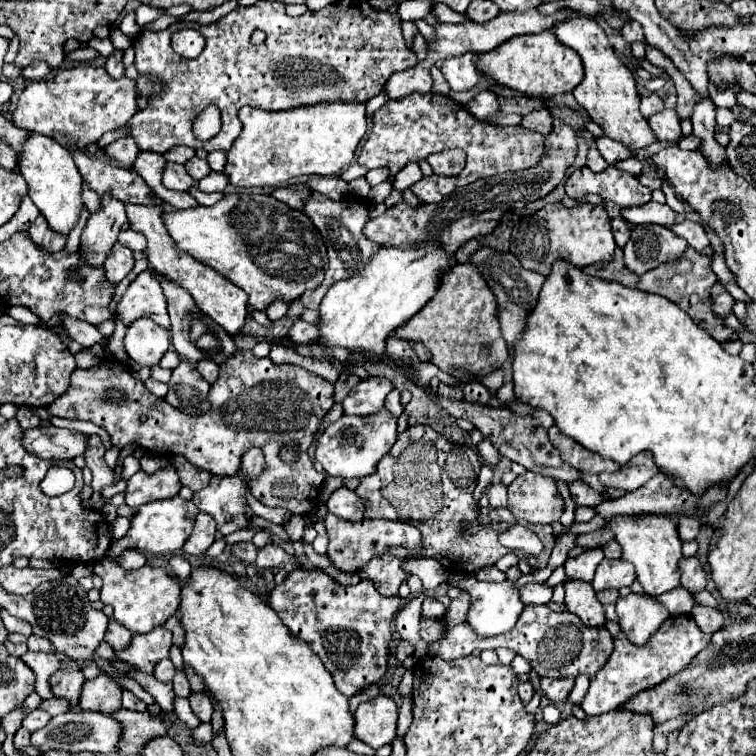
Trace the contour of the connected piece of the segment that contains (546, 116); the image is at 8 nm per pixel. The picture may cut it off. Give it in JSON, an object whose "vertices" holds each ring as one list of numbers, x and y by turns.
{"vertices":[[541,110,541,112,533,112,533,114,525,116,523,122,521,122,521,126,529,128,529,130,535,130,535,132,539,132,539,134,545,136,553,128,553,118,551,118,549,110]]}

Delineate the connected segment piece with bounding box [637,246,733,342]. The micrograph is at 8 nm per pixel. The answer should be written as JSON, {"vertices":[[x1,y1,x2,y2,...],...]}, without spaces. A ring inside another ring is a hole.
{"vertices":[[689,246,681,258,671,260,671,262,663,262,661,266,645,272,641,276,637,288,669,298,681,310,685,310,693,318,693,322,697,326,709,330,709,334,713,334,713,338,717,342,723,342,723,340,729,340,733,336,733,330,727,328,723,324,723,318,715,316,713,310,711,310,711,306,713,306,713,302,711,302,711,288,713,288,715,282,717,282,717,276,711,270,711,258,705,256,705,254,699,254,697,250,691,250,691,246]]}

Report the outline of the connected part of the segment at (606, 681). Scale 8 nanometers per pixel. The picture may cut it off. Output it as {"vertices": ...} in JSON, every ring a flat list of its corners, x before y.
{"vertices":[[671,616,667,618,661,628,649,638,645,646,633,644,627,634,621,630,619,636,615,638,615,648,613,654,609,656,609,662,601,670,601,674,591,678,591,686,587,692,587,698,583,702,583,710,589,716,599,716,603,712,615,710,621,706,629,696,653,688,665,678,673,676,675,672,683,670,691,658,701,652,707,644,711,642,711,634,705,634,699,630,699,626,693,622,693,616]]}

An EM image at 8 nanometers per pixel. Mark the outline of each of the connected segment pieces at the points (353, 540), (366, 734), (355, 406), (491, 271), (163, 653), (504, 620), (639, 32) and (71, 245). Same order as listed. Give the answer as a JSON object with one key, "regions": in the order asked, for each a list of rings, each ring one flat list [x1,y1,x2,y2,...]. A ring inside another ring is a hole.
{"regions":[[[333,514,325,516,325,528,329,536,327,556,335,568,343,572,359,572,371,558,385,554,391,548,407,548,407,550,421,550,423,540,421,532,407,524,407,522,391,522,391,520,361,520,361,522,345,522]],[[383,694,359,704,359,708,355,710,355,738,359,738,375,750,393,742,397,728,395,724,397,706,391,698]],[[367,378,361,380,343,400,345,414,369,416,385,406,387,394,393,390,393,382,387,378]],[[479,248,477,252,471,254,469,262,477,266,477,270,485,278,487,286,493,290,493,294,497,298,497,306,499,306,497,316,499,316,503,338,507,344,513,342,513,338,517,338,517,334,521,334,521,326,525,326,525,314,529,314,529,308,533,308,533,302,537,300,537,294,541,290,541,282,545,280,545,276,541,276,533,270,525,270,515,254,499,252,495,248]],[[157,626,157,630,151,630,151,634,135,634,133,642,129,644,129,650,123,650,115,656,151,674,159,660,169,658,171,646,173,634,165,626]],[[469,576,469,578,459,580,456,583,456,587,465,589,471,594,471,606,469,606,465,622,481,638,489,638,489,636,497,636,497,634,509,632,515,626,517,616,523,610,523,604,519,600,519,590,509,580,497,584,497,582,479,581,473,576]],[[631,21,622,28,621,35,623,39,631,44,638,40,644,40,644,32,636,21]],[[85,208,85,214,83,214,79,226,75,226,73,232,67,236,67,244,65,244,65,252,67,252,67,254,75,254,75,252,77,252,77,248,79,248,79,236,81,236,81,230,83,230,87,218,89,218,89,210]]]}

